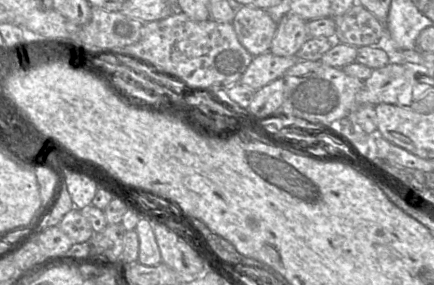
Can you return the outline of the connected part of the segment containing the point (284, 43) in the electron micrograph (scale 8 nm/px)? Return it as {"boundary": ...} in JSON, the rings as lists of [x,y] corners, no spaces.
{"boundary":[[[286,15],[278,23],[270,52],[276,56],[296,55],[309,38],[307,21],[298,15]]]}

